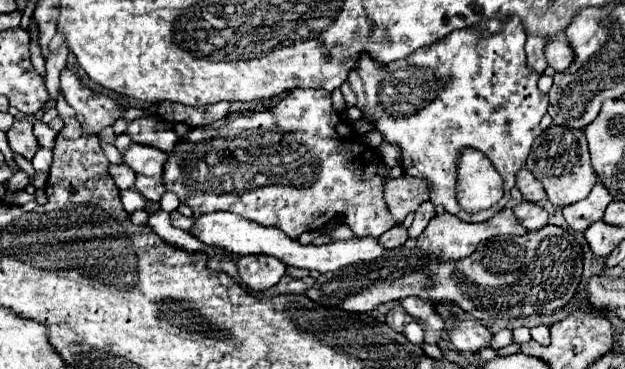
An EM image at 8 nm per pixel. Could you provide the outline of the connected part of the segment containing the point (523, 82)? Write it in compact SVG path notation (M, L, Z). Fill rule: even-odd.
M494 19L468 29L452 31L448 37L436 41L436 45L418 49L416 53L396 63L380 65L368 55L362 55L356 69L352 69L348 75L348 83L358 99L356 107L362 111L362 117L384 135L384 141L400 147L400 165L404 173L424 179L430 187L430 201L434 205L444 205L448 213L468 223L490 219L506 207L510 201L510 189L514 187L514 177L524 167L534 139L542 133L540 119L546 113L548 95L538 91L538 75L532 73L532 69L526 65L524 41L526 33L518 19ZM462 147L474 147L482 151L504 179L504 197L482 213L464 213L454 197L456 159Z

